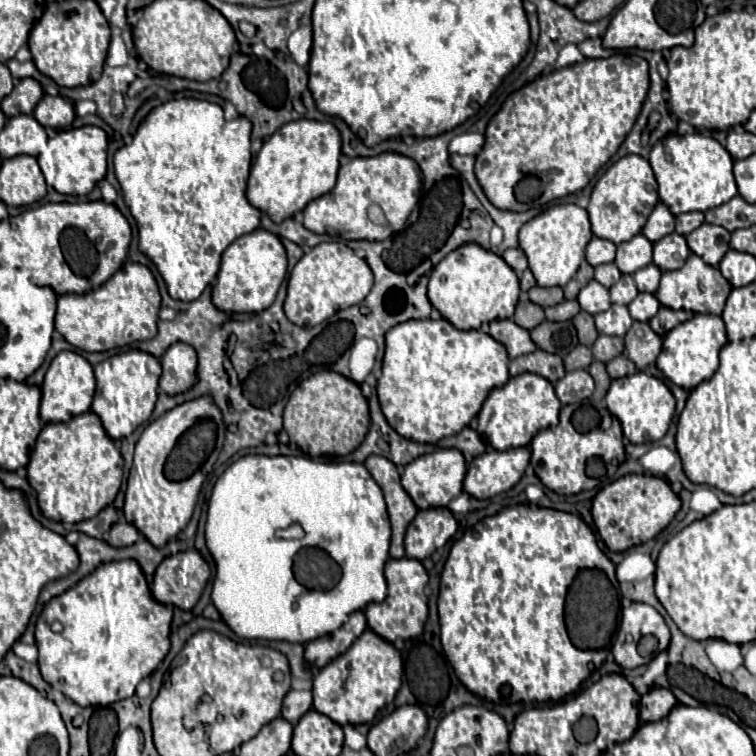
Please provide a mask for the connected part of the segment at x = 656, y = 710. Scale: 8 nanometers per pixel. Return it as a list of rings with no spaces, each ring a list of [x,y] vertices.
[[[654,688],[640,700],[640,720],[642,722],[656,722],[668,716],[668,712],[676,706],[676,698],[666,688]]]

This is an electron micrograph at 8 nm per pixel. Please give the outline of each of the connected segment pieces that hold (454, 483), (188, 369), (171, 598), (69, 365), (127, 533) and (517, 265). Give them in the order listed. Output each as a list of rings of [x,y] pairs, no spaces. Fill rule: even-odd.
[[[454,448],[436,450],[432,454],[420,456],[418,460],[410,462],[404,468],[402,486],[418,508],[440,508],[440,506],[448,506],[450,500],[462,494],[464,474],[466,474],[466,462],[460,450],[454,450]]]
[[[178,342],[166,350],[162,356],[162,378],[160,378],[160,390],[164,394],[182,394],[188,392],[196,382],[196,350],[190,344]]]
[[[196,550],[168,556],[154,572],[152,596],[160,604],[192,610],[210,578],[210,566]]]
[[[60,352],[52,360],[40,390],[42,390],[40,418],[46,424],[48,422],[68,422],[70,418],[90,410],[90,404],[92,404],[92,398],[94,398],[94,392],[96,392],[94,370],[88,364],[88,360],[84,360],[80,354],[76,354],[76,352]]]
[[[118,522],[110,528],[110,540],[108,544],[114,548],[124,548],[124,546],[132,546],[138,538],[138,530],[128,524],[128,522]]]
[[[508,248],[508,250],[502,254],[502,258],[504,258],[504,262],[506,262],[518,276],[528,268],[528,260],[526,260],[526,256],[524,256],[524,252],[522,252],[520,248]]]

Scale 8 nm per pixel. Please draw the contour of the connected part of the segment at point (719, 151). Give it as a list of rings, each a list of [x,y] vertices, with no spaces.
[[[698,132],[684,136],[670,134],[666,136],[666,140],[658,140],[658,144],[654,144],[654,148],[650,150],[648,162],[658,182],[660,202],[666,204],[674,216],[694,210],[706,212],[732,200],[738,194],[732,174],[732,156],[720,142]]]

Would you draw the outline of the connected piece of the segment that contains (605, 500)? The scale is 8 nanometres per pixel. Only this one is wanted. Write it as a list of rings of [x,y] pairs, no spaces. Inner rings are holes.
[[[628,474],[614,480],[612,484],[604,486],[592,502],[594,526],[604,544],[608,548],[614,548],[612,552],[624,552],[632,546],[652,540],[672,522],[678,510],[680,498],[672,492],[670,484],[664,478],[644,474]]]

